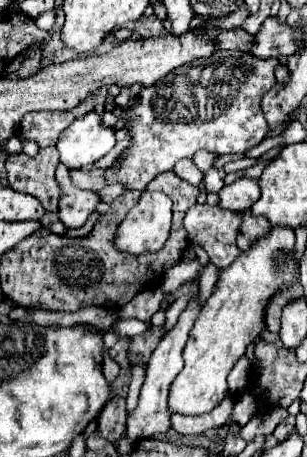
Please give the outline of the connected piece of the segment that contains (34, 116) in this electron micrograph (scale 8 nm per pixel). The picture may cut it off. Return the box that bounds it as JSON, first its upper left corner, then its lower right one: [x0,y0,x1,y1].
[20,92,106,148]

